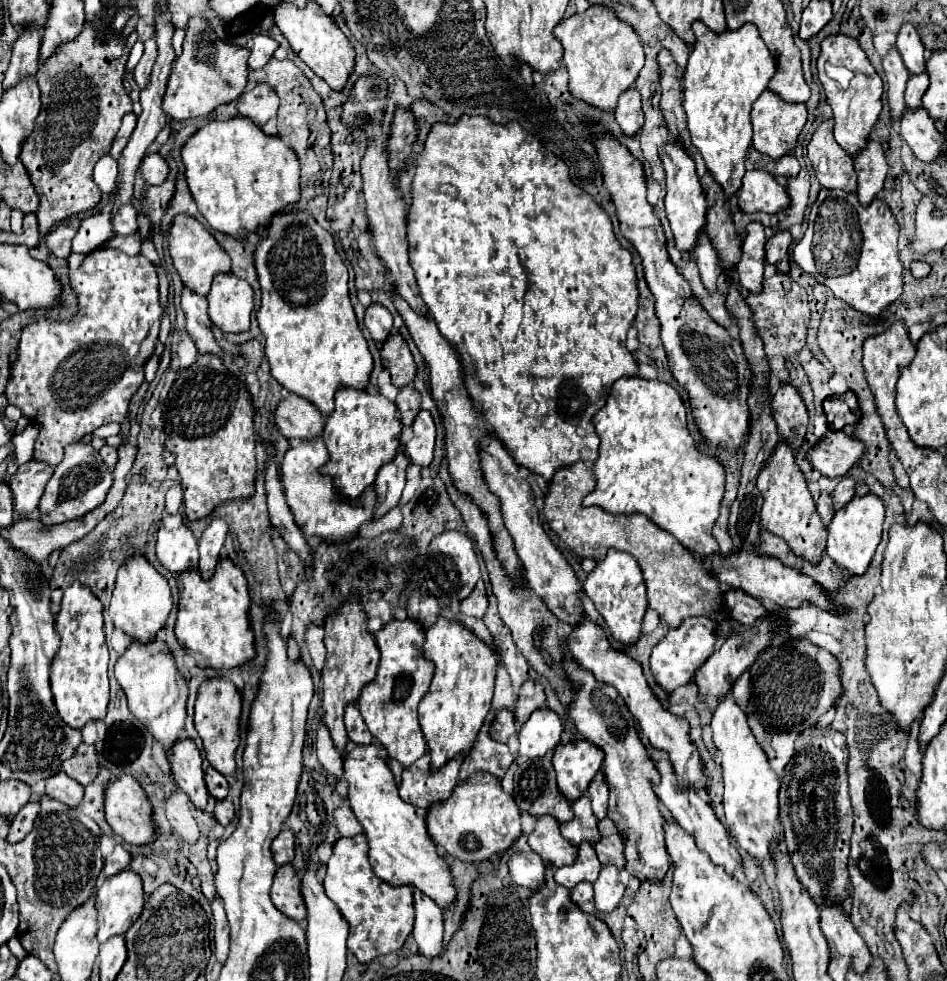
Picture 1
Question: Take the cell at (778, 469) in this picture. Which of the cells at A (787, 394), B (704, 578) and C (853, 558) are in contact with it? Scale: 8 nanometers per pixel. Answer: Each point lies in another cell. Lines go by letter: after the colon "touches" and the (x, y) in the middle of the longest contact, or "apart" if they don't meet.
A: touches (788, 444)
B: apart
C: touches (826, 538)

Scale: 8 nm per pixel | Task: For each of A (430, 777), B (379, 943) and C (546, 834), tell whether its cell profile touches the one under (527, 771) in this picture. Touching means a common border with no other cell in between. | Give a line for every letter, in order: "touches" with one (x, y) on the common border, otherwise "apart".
A: apart
B: apart
C: touches (550, 815)

